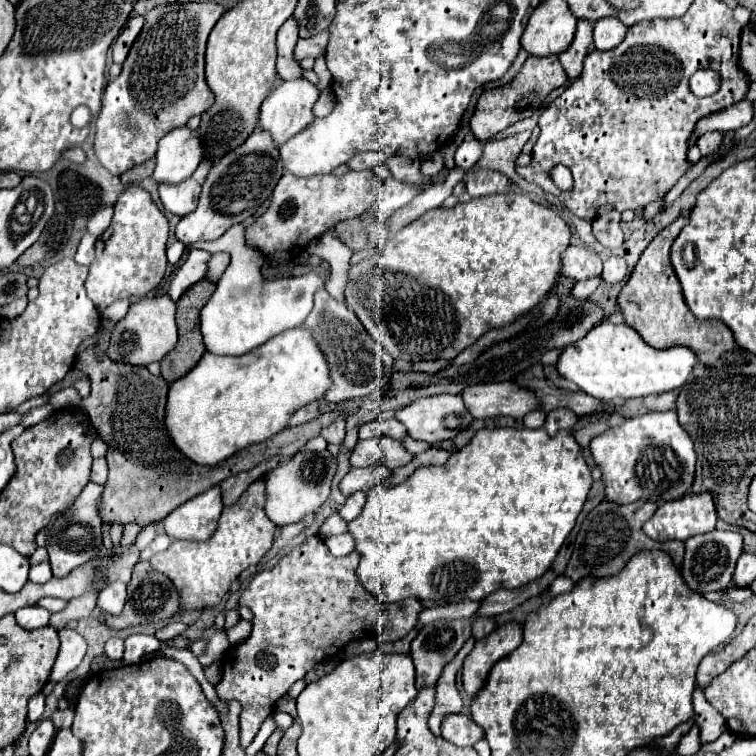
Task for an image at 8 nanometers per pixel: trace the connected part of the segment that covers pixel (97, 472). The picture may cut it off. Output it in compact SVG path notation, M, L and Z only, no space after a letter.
M94 459L94 463L92 463L92 473L90 473L90 481L104 485L106 477L108 477L108 467L106 467L106 459Z

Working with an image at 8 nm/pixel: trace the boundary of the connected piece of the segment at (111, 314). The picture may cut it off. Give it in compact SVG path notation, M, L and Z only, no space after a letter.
M120 299L120 301L114 301L110 307L106 307L104 311L102 311L102 315L106 317L106 319L110 319L110 321L120 321L124 315L126 315L126 311L128 311L128 307L130 307L130 301L128 299Z

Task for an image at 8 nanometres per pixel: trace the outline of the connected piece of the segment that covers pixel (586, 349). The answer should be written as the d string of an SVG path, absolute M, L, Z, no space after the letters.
M610 321L590 329L578 343L562 349L556 369L558 373L576 383L584 393L600 400L628 400L661 394L678 389L686 383L696 355L688 347L654 349L626 323L614 325Z

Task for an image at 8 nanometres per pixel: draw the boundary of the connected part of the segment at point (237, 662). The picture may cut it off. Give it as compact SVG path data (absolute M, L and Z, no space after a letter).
M308 537L302 545L296 545L286 557L282 557L280 561L278 561L278 565L274 565L272 569L266 569L266 571L260 571L252 581L250 581L250 585L248 585L248 589L240 595L240 605L246 605L252 613L254 613L254 629L252 629L252 633L250 633L250 637L246 639L246 641L242 641L240 645L236 645L234 649L230 649L228 651L228 659L230 661L222 661L222 681L216 685L216 693L218 693L218 697L220 699L224 699L224 701L230 701L230 699L236 699L240 705L242 705L242 713L240 713L240 745L246 749L250 743L252 743L252 739L254 739L254 735L258 733L258 729L260 729L260 725L262 725L262 721L272 713L270 709L272 709L272 705L298 681L298 679L302 679L316 663L320 663L322 659L326 659L326 657L330 657L330 655L334 655L334 651L336 649L340 649L340 647L344 647L348 641L352 641L352 639L362 639L362 637L368 637L368 635L374 635L374 633L378 633L380 629L394 629L394 641L396 639L402 639L402 637L406 637L406 633L408 631L412 631L414 627L416 627L416 623L418 623L418 613L424 609L422 607L422 603L418 601L418 599L404 599L404 601L398 601L398 603L380 603L380 601L376 601L376 597L372 597L372 593L368 593L362 585L360 585L360 581L358 581L358 577L356 577L356 567L358 567L358 561L360 561L360 555L356 553L356 551L352 551L352 553L348 553L348 555L344 555L344 557L332 557L330 553L328 553L328 549L326 549L326 545L324 545L324 541L320 539L320 537Z

